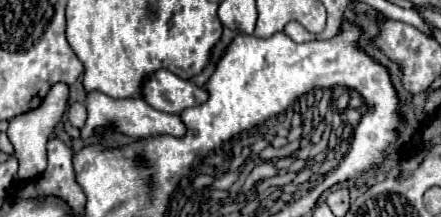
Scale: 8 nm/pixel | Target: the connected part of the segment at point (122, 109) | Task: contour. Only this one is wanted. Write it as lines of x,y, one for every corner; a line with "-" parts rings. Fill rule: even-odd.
91,93
87,95
87,123
85,127
81,129
81,139
89,139
93,135
93,129
95,127
101,127
101,125
113,125
117,133
123,133
123,135
129,135
133,139
145,139
145,137
157,137
157,135
173,135
173,137
185,137
187,133
187,127
185,123
181,121
179,115
171,115
171,113
163,113
163,111
157,111
153,109
149,103
145,103
145,99
111,99
103,93

